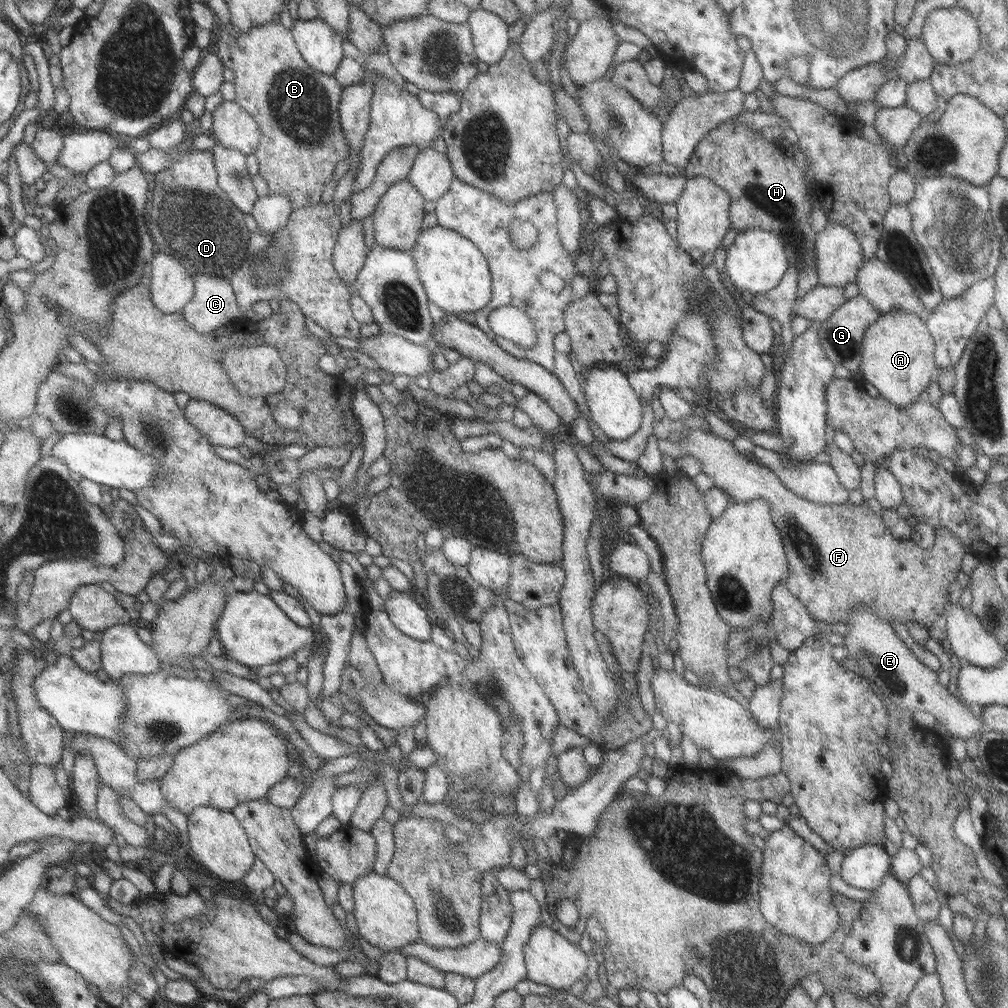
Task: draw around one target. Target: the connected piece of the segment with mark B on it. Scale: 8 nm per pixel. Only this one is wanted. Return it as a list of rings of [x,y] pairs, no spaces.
[[[273,21],[258,28],[251,28],[241,37],[231,35],[230,23],[223,24],[223,34],[217,42],[218,56],[225,67],[234,73],[234,101],[257,120],[262,131],[259,149],[254,152],[258,161],[256,173],[268,183],[270,193],[289,196],[293,210],[313,206],[321,202],[327,182],[334,177],[335,166],[351,156],[351,146],[339,118],[339,106],[345,86],[334,75],[313,69],[299,50],[292,29],[285,28],[281,22]]]

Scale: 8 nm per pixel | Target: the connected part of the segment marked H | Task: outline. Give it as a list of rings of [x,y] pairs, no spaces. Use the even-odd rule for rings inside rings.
[[[734,117],[720,123],[697,142],[689,160],[683,166],[683,173],[686,178],[705,176],[729,195],[728,219],[730,228],[735,228],[738,232],[765,230],[783,242],[787,267],[793,266],[797,272],[796,298],[801,298],[811,288],[819,285],[817,267],[815,267],[815,251],[813,251],[816,233],[809,226],[811,204],[810,200],[807,199],[809,195],[805,189],[807,184],[803,183],[803,175],[801,175],[799,167],[789,157],[781,153],[781,150],[773,145],[773,142],[769,143],[759,132],[740,124],[739,118]]]

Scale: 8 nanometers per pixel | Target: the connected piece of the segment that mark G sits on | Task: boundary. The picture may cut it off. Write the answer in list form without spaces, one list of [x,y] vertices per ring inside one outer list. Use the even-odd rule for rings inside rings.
[[[861,295],[845,300],[839,308],[831,312],[831,316],[821,323],[815,324],[818,340],[825,357],[833,364],[842,365],[851,374],[857,374],[860,364],[860,350],[865,330],[879,318],[880,314],[871,303]]]

